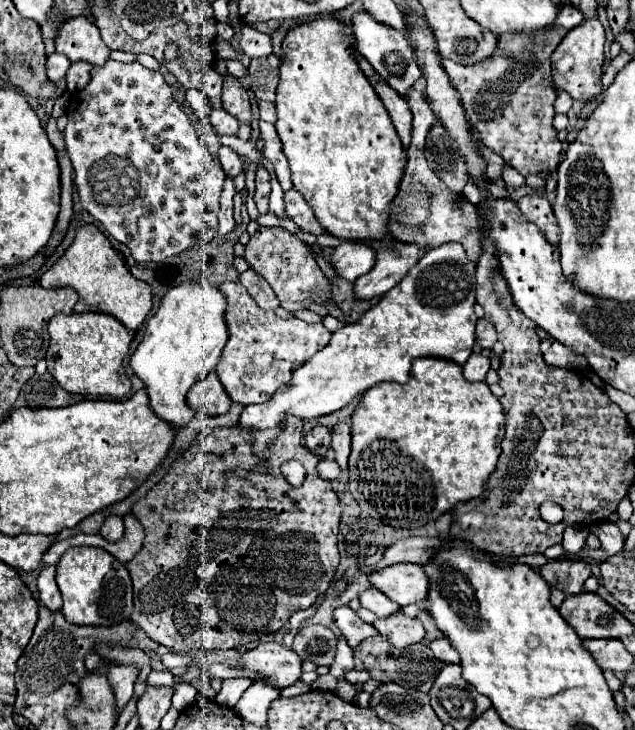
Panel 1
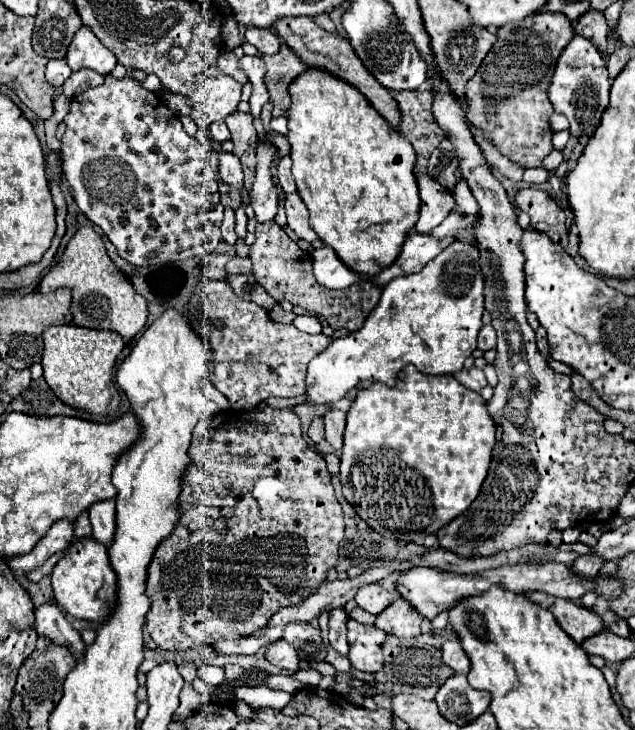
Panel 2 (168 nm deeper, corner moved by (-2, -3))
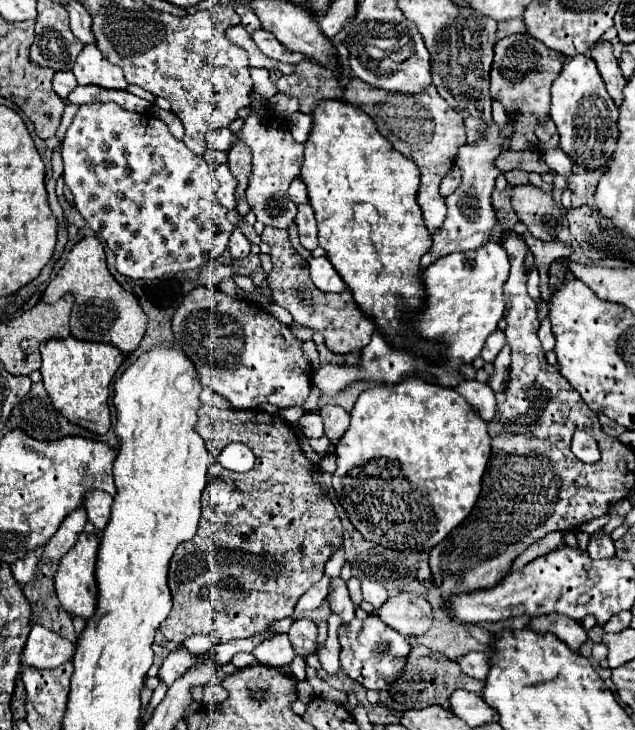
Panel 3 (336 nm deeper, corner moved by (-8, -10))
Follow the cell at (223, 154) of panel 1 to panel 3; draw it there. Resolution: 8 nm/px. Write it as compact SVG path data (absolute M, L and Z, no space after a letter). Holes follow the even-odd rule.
M222 163L222 165L218 165L214 169L214 177L216 177L218 185L220 185L220 189L218 189L218 201L228 211L232 211L236 207L236 197L234 197L234 193L236 193L236 179L234 179L232 171L228 171L228 165Z

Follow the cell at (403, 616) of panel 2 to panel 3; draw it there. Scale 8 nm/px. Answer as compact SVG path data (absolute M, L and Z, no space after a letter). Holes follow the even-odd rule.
M398 593L378 609L378 617L400 635L420 637L432 625L432 607L422 595Z

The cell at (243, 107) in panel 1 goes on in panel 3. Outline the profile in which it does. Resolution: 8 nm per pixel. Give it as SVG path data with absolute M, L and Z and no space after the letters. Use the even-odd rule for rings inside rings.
M238 139L232 149L228 151L228 165L230 171L236 175L238 179L238 187L236 187L236 201L238 201L238 211L240 215L246 215L250 211L248 201L244 199L244 191L248 187L250 181L250 169L252 169L252 151L248 151L248 145L244 145L242 139Z

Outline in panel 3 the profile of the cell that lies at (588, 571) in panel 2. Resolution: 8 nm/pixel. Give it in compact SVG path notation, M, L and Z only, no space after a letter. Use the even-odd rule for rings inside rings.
M598 531L592 535L586 553L590 555L590 559L612 559L614 557L614 541L610 539L610 535Z

